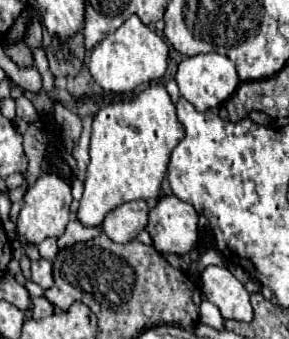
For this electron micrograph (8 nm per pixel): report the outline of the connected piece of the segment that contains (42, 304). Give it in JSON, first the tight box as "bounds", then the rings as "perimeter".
{"bounds":[31,297,55,319],"perimeter":[[[35,297],[33,299],[33,307],[31,307],[31,317],[33,319],[49,317],[49,315],[53,315],[53,311],[55,311],[55,307],[45,297]]]}

